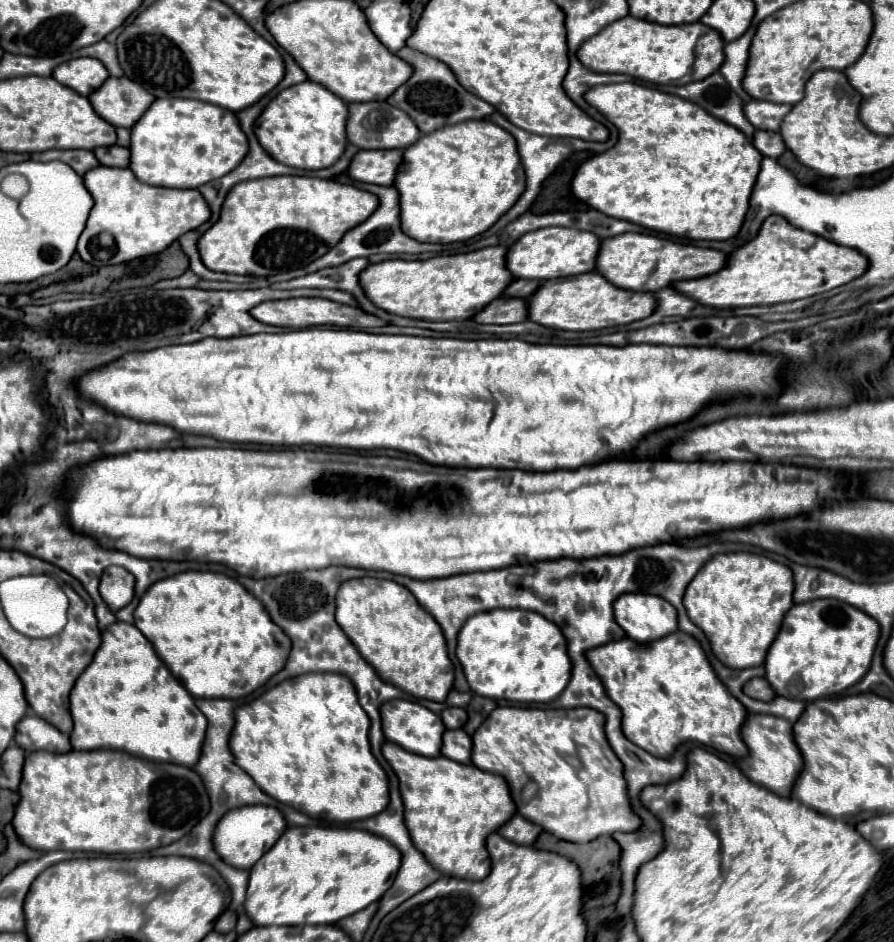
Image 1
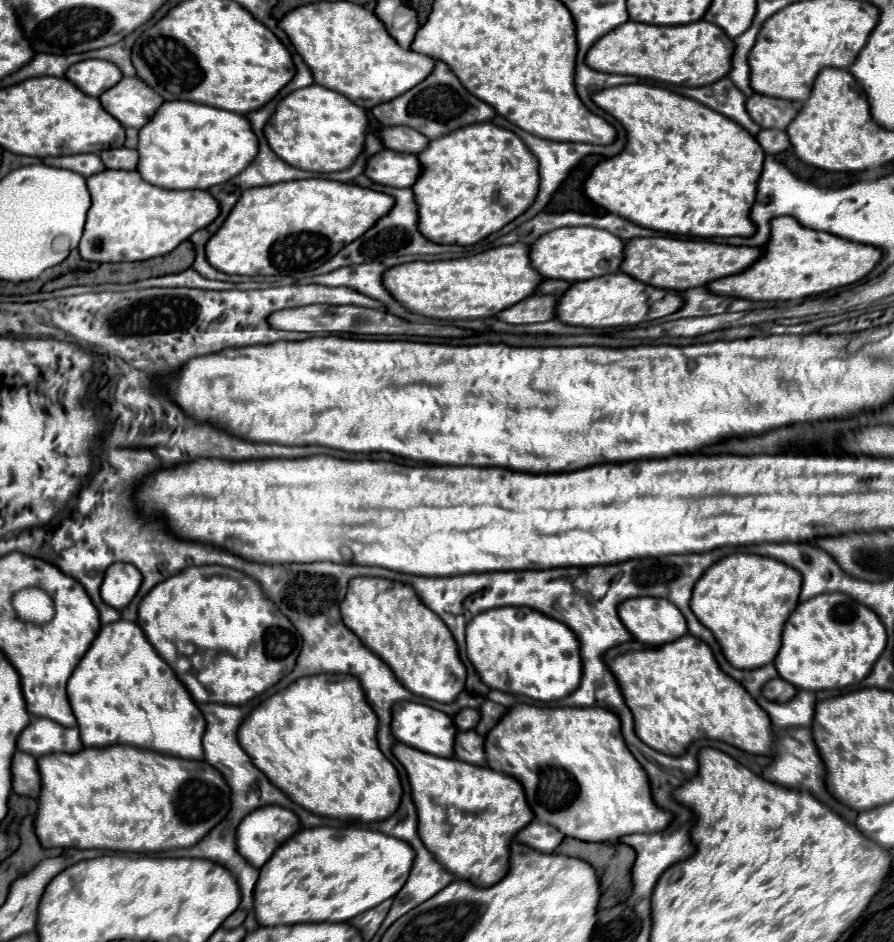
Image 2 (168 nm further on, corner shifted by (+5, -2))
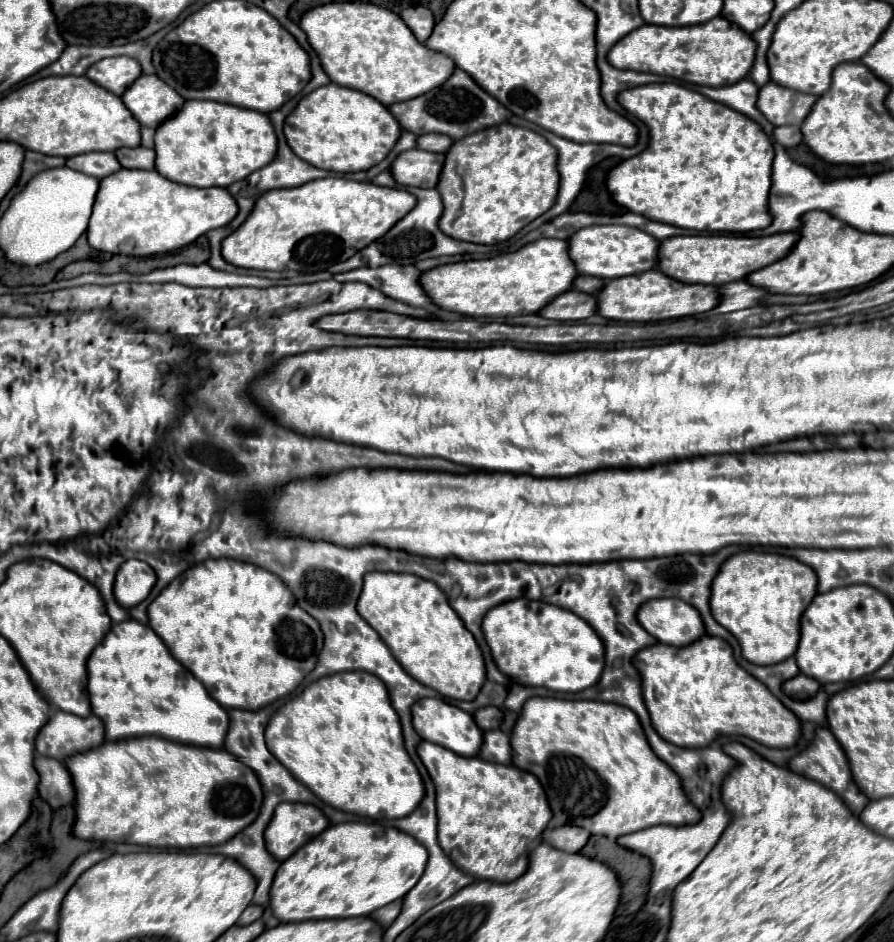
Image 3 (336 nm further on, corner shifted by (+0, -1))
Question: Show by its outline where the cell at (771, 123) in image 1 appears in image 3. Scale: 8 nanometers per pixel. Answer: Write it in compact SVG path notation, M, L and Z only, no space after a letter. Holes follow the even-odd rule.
M767 82L759 90L757 108L765 114L765 118L773 126L801 126L807 114L811 112L817 96L803 94L785 86L779 86L775 82Z

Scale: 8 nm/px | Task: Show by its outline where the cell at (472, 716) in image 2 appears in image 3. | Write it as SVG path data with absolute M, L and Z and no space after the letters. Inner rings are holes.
M485 706L485 708L479 708L475 714L473 714L473 718L475 718L475 722L477 722L477 726L481 728L481 730L495 730L495 728L499 728L501 726L501 722L503 722L503 710L501 708L495 708L495 706Z

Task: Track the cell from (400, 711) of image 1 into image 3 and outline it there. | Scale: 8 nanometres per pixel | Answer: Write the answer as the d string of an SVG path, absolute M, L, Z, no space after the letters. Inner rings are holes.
M421 698L413 704L411 712L413 712L413 726L423 740L437 742L439 746L445 746L445 748L449 748L457 754L465 754L465 756L477 756L477 750L481 750L483 730L479 730L479 726L473 722L471 714L459 710L457 706L451 706L441 698Z

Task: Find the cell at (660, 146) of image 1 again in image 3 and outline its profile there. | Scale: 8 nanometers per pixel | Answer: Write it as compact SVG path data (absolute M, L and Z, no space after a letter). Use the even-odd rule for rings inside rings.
M673 82L623 90L619 94L619 102L625 110L649 126L651 142L645 152L611 170L607 188L617 204L657 222L699 232L751 232L763 230L773 222L769 214L769 190L775 154L769 136L761 130L761 126L757 126L757 122L745 118L745 114L737 114L737 110L725 104L717 104L695 90Z

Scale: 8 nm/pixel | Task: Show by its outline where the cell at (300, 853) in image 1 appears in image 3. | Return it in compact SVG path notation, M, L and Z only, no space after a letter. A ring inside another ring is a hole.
M343 822L331 824L317 838L307 842L291 858L287 858L271 886L271 910L281 922L321 920L321 918L351 918L369 916L373 910L403 898L421 878L427 864L427 850L413 836L381 824Z

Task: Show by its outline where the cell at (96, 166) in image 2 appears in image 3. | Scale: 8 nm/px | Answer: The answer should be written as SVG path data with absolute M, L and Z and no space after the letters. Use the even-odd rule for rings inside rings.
M87 152L79 154L67 160L67 166L73 170L79 170L83 174L89 174L93 178L107 178L109 174L121 170L121 164L117 162L113 152Z

